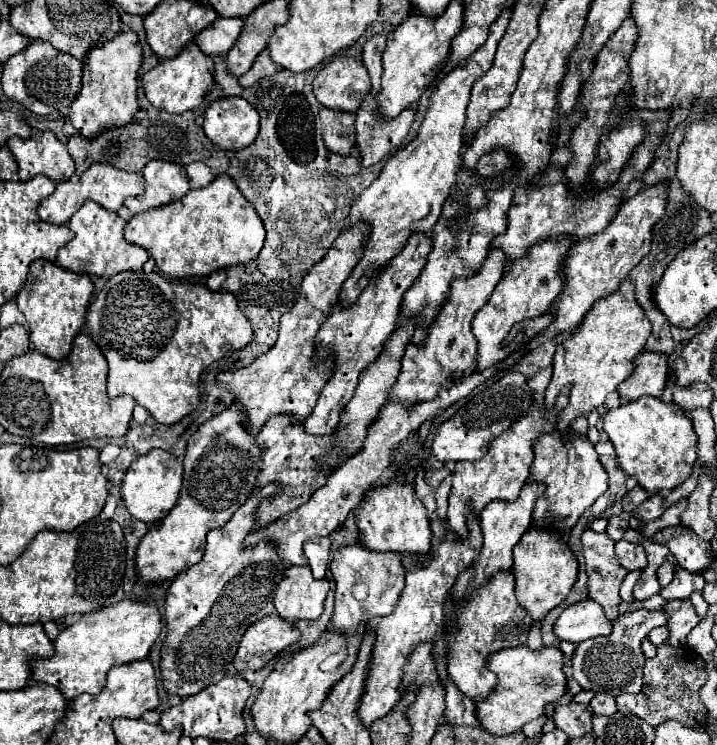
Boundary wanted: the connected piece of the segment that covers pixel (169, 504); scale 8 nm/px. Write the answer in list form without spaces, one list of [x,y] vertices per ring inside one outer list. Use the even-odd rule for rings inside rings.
[[[154,450],[154,452],[148,452],[146,456],[140,456],[138,460],[130,464],[128,472],[124,474],[120,490],[122,490],[122,500],[128,512],[136,520],[146,524],[156,524],[174,508],[180,486],[182,486],[182,464],[176,460],[174,454],[164,450]]]

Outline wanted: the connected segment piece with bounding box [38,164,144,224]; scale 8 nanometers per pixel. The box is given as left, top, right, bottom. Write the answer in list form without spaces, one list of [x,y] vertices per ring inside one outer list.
[[[92,164],[76,182],[62,182],[56,186],[54,194],[44,198],[38,206],[38,218],[48,224],[66,224],[74,212],[86,202],[94,200],[102,208],[118,212],[124,206],[124,200],[130,196],[140,196],[144,192],[144,180],[140,174],[134,172],[124,172],[108,164]]]

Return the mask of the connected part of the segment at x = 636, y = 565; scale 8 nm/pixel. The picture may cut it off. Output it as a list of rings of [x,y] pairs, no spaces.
[[[626,540],[616,542],[616,556],[618,556],[618,562],[620,562],[622,566],[626,566],[628,572],[646,568],[646,564],[648,564],[644,548],[642,548],[642,546],[636,546],[636,544],[630,544],[630,542],[626,542]]]

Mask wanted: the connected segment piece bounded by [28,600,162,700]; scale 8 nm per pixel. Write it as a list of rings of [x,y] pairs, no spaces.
[[[122,600],[114,606],[100,610],[98,614],[86,614],[74,622],[54,640],[54,656],[34,656],[28,664],[32,668],[32,680],[52,684],[68,700],[88,692],[98,694],[106,684],[106,674],[116,664],[130,664],[148,658],[154,640],[160,636],[160,614],[152,602]]]

